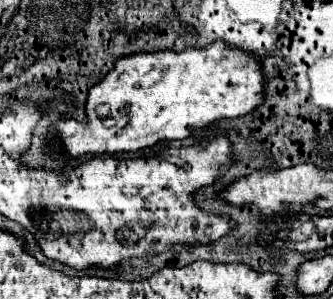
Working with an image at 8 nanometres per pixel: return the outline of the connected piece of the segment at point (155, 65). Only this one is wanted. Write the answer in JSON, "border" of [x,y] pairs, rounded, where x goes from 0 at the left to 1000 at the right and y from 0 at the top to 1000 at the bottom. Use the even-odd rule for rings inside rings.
{"border":[[[649,134],[619,161],[559,161],[547,174],[480,167],[390,181],[360,194],[324,254],[264,308],[258,408],[228,408],[216,395],[174,408],[180,475],[210,528],[234,528],[246,515],[414,508],[486,468],[553,468],[583,428],[607,428],[643,401],[715,395],[763,375],[793,341],[793,274],[787,201],[775,181],[733,174],[715,154],[685,154],[667,134]],[[378,348],[390,348],[384,381],[360,381],[360,361]]]}

